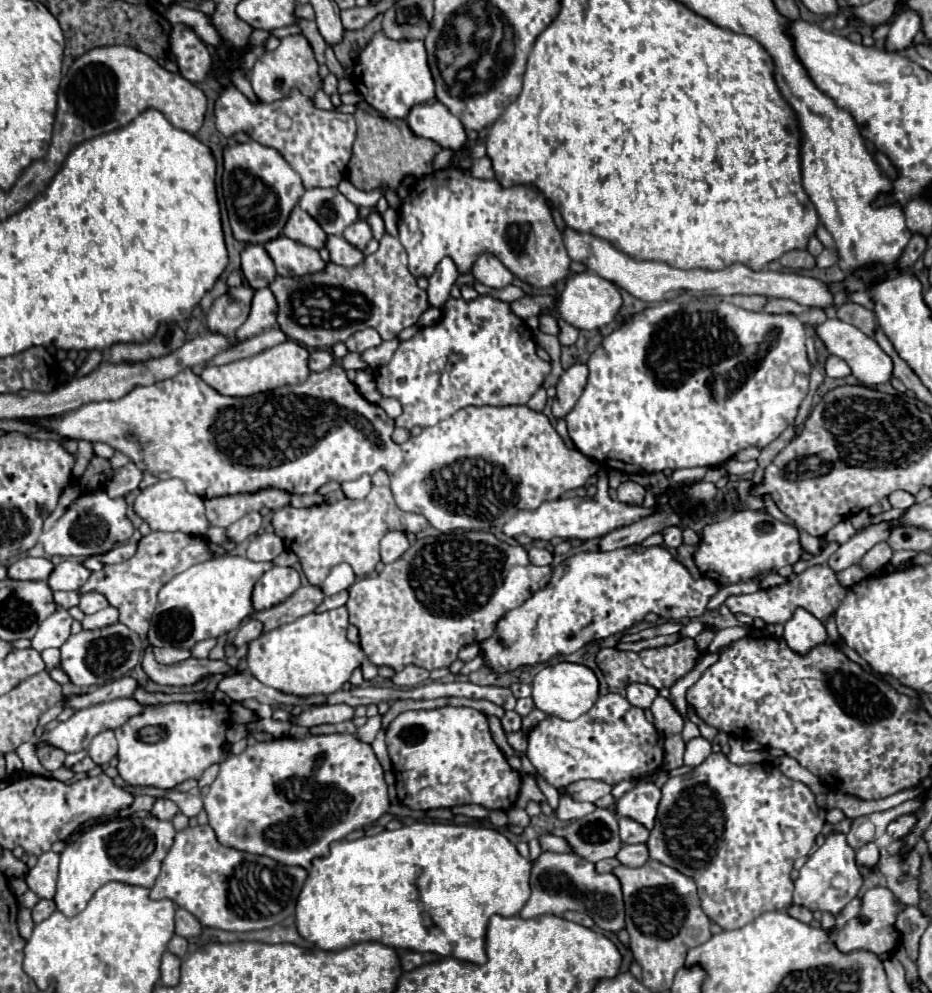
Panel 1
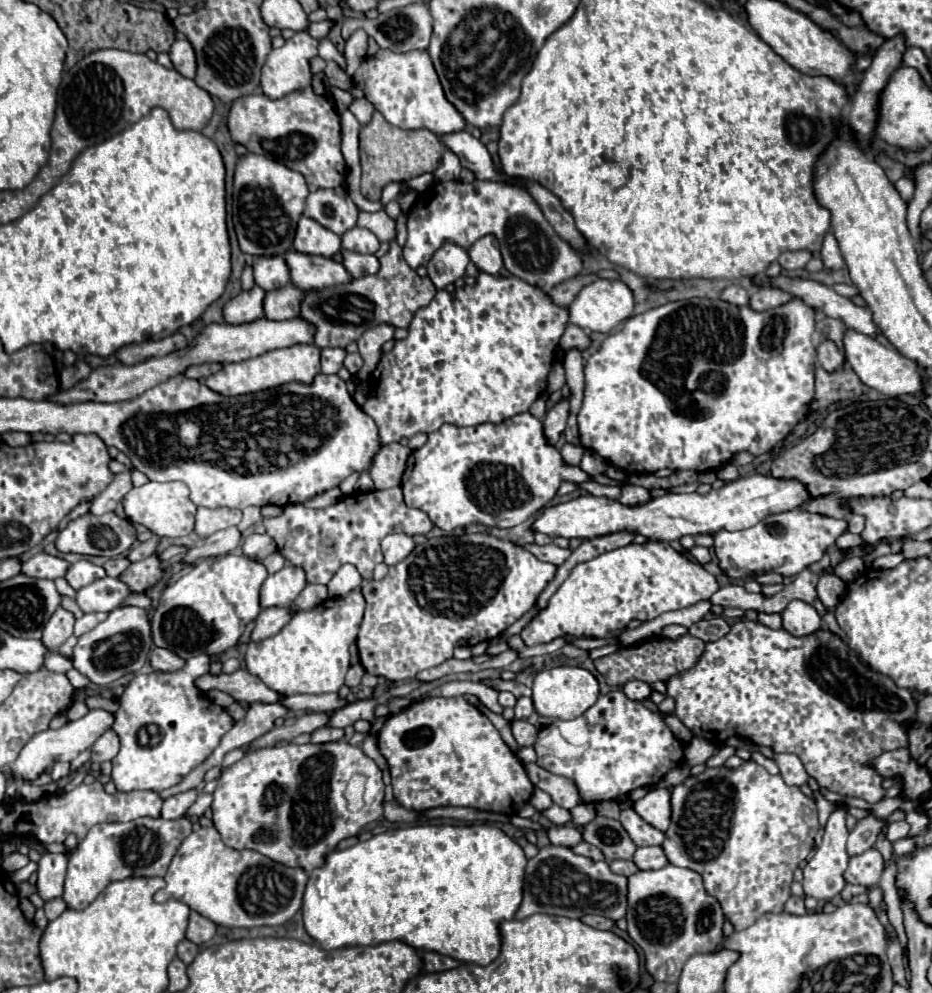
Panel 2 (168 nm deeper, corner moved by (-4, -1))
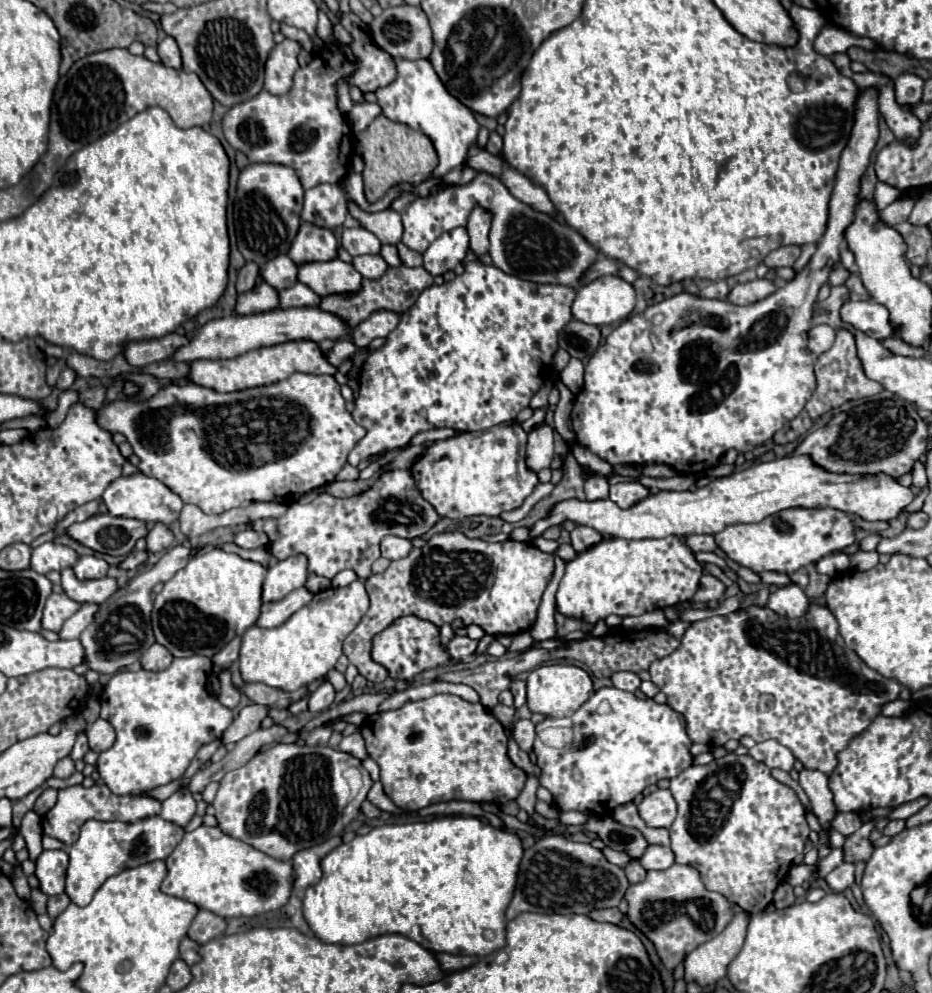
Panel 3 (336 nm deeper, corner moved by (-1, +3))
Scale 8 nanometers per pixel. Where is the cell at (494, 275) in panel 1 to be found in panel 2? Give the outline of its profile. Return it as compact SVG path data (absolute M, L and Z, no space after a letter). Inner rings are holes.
M485 235L485 237L477 239L469 247L469 257L477 265L479 271L485 271L489 275L499 275L499 271L503 269L499 243L497 243L497 239L493 235Z

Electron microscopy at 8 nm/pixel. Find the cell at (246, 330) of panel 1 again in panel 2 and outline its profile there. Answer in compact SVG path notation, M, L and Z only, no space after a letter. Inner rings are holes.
M285 285L281 289L269 291L265 295L265 317L273 321L285 321L297 317L303 297L305 293L295 285Z

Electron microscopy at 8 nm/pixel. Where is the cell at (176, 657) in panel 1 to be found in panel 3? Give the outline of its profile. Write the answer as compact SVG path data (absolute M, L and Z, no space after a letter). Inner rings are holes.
M154 643L144 655L142 655L142 667L148 669L148 671L160 671L160 669L166 669L170 663L172 663L172 655L170 651L164 647L164 645L158 645Z

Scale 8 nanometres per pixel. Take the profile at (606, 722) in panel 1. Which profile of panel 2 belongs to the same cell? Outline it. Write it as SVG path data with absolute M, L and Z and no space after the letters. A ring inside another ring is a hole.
M611 691L607 695L601 695L597 703L579 719L555 721L550 726L543 727L533 747L537 754L537 765L555 775L571 779L579 789L579 797L583 797L585 805L599 801L623 803L633 789L657 785L665 777L665 773L677 767L683 759L683 743L675 739L663 715L643 707L639 701L631 701L623 691Z

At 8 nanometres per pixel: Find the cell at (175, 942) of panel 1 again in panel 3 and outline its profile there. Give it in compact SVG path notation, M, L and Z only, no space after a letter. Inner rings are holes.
M184 937L184 939L182 939L182 943L180 943L180 959L182 959L182 961L186 961L188 965L198 963L198 961L200 961L198 947L200 947L200 945L198 945L196 941L192 941L192 939Z

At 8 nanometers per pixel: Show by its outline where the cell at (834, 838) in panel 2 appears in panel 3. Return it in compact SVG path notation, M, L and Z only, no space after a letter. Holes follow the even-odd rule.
M804 769L804 771L800 771L800 781L798 783L806 791L806 795L810 797L822 831L830 833L832 821L838 815L838 807L834 805L834 795L830 793L830 787L828 787L828 777L820 771Z

